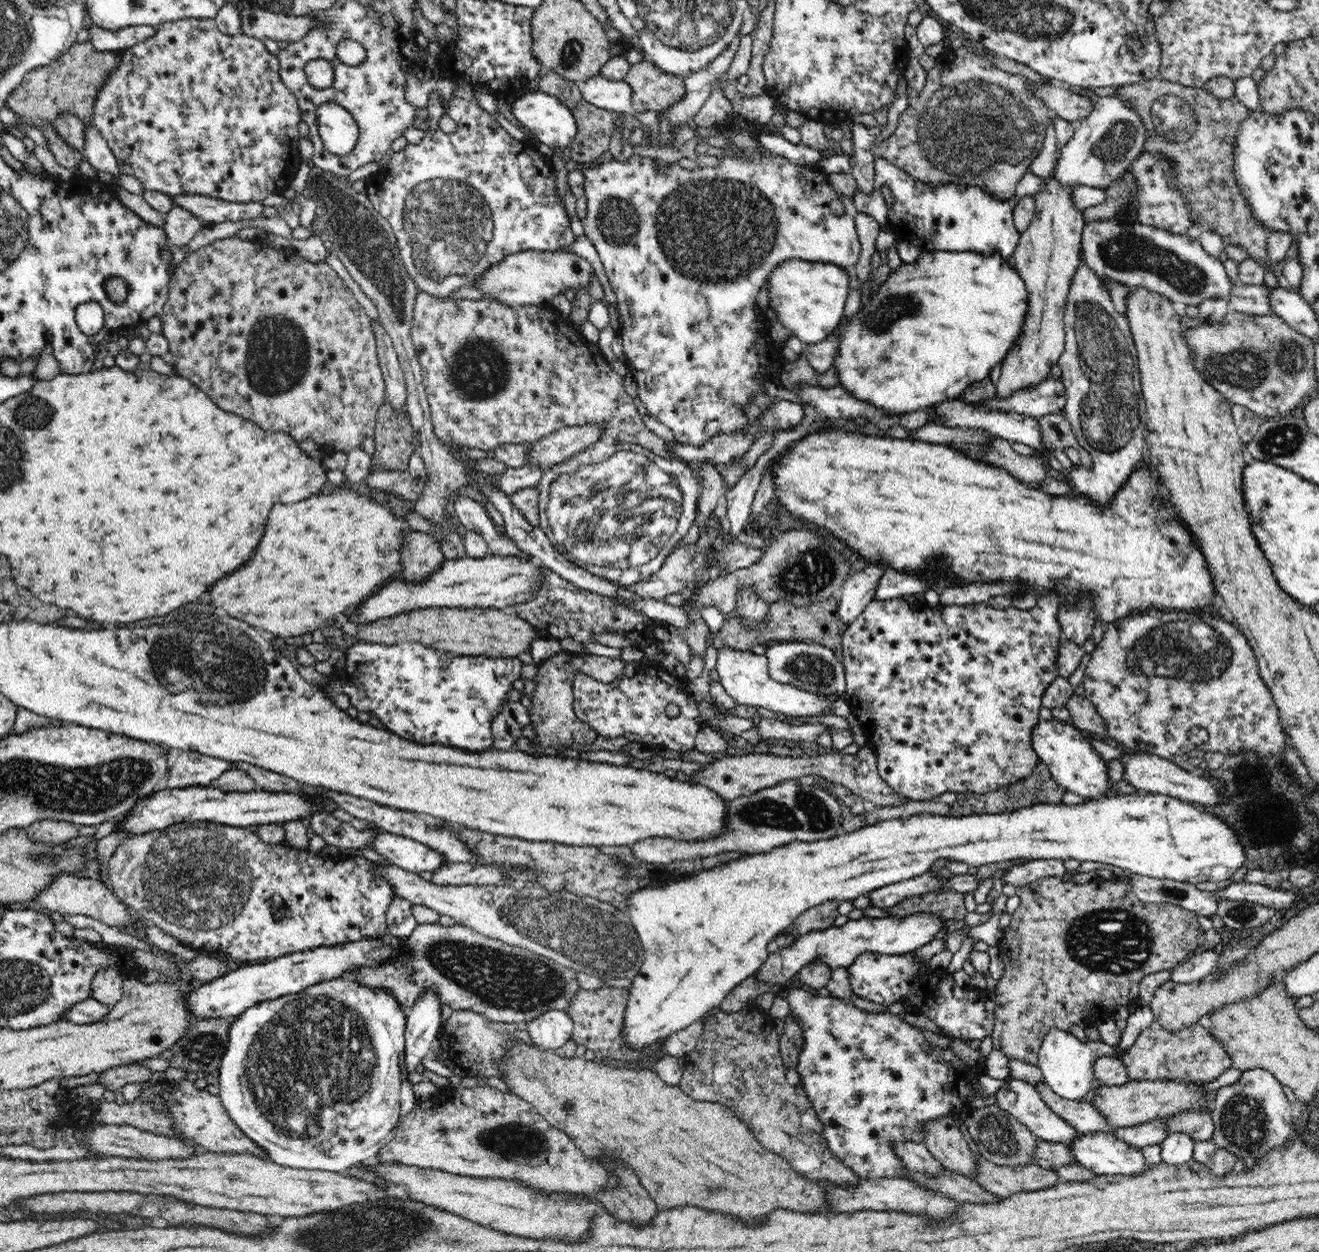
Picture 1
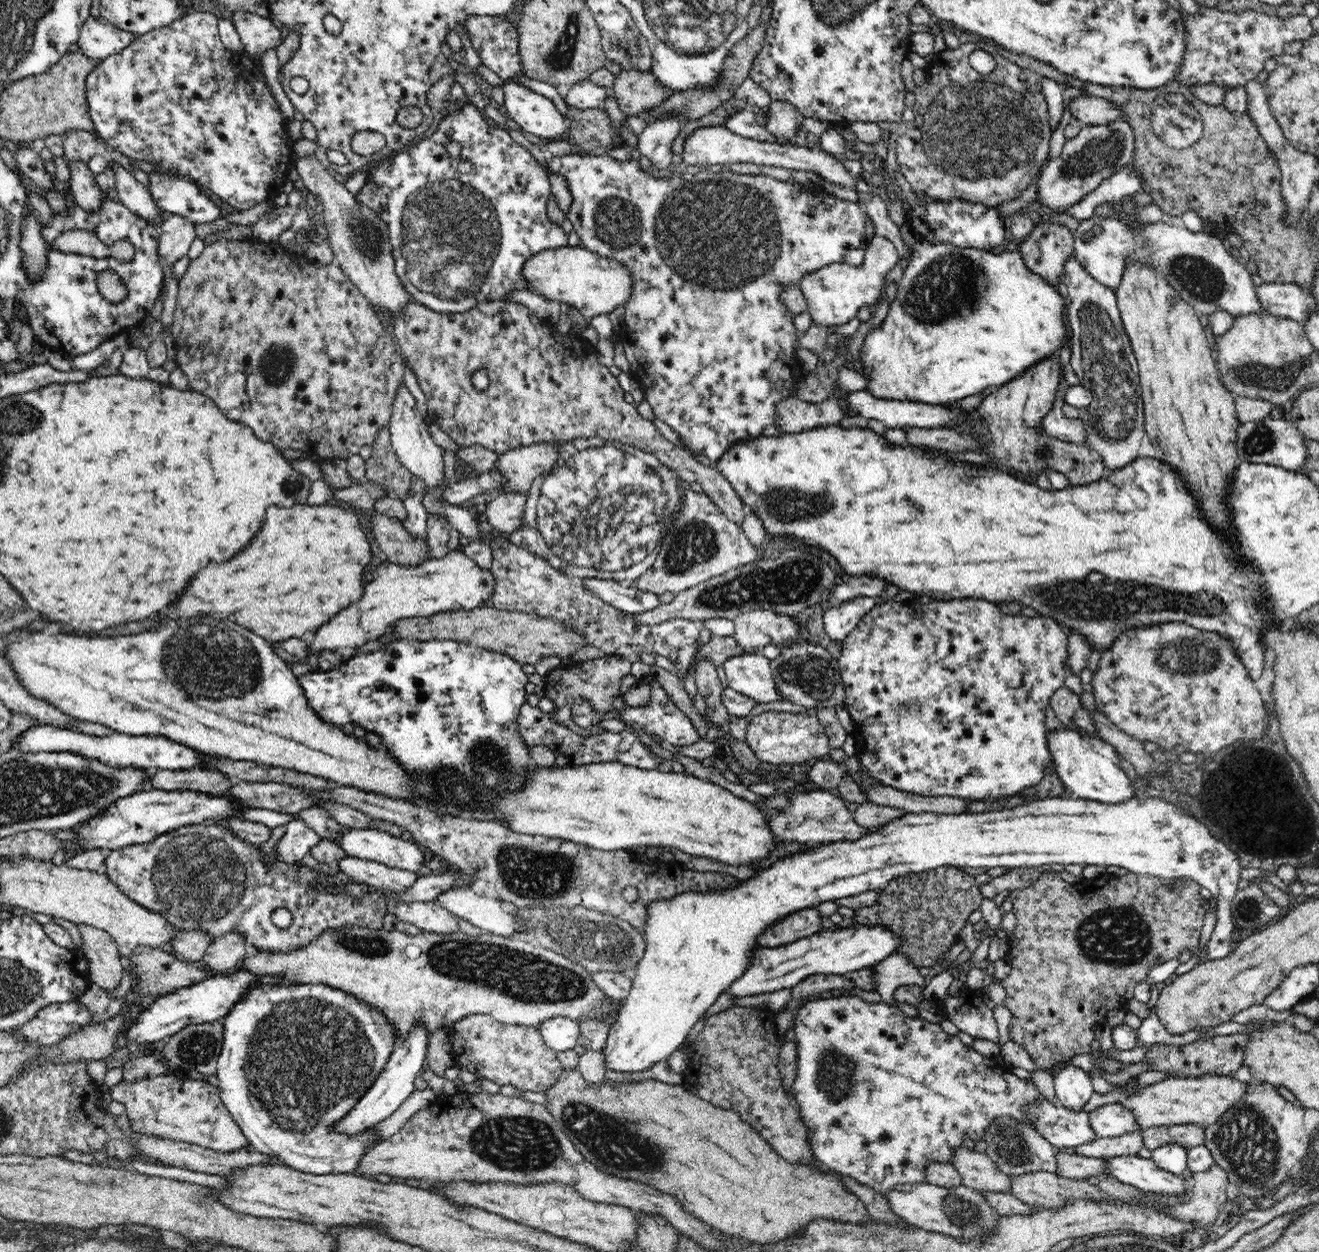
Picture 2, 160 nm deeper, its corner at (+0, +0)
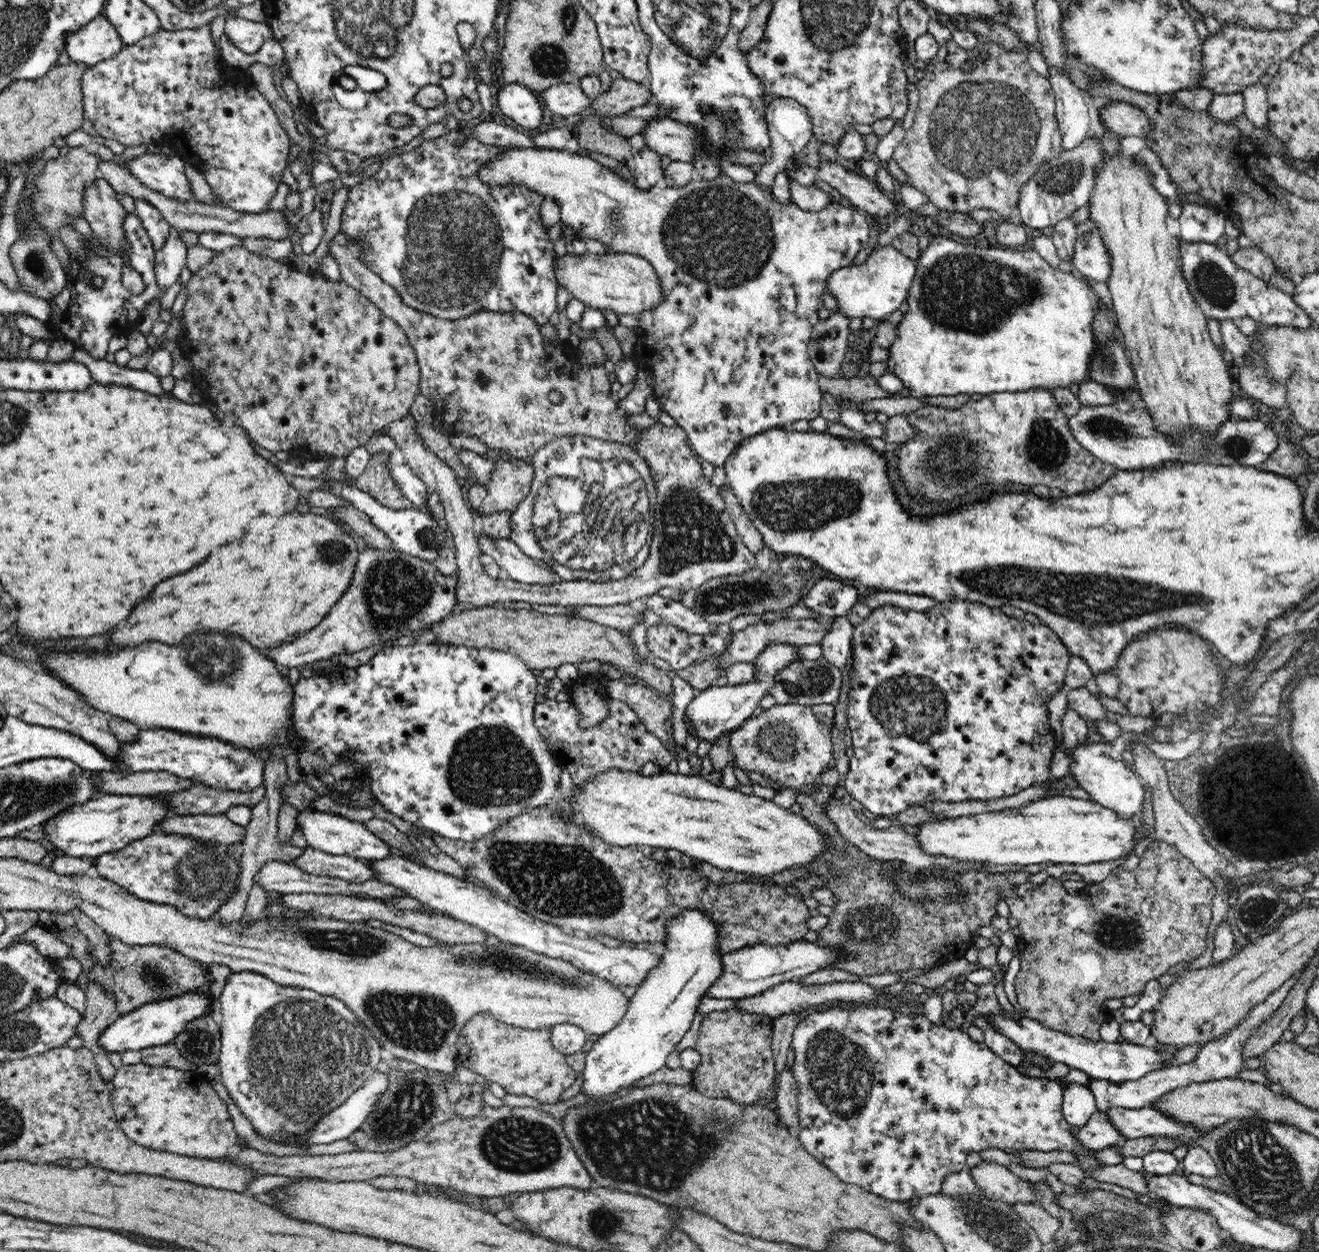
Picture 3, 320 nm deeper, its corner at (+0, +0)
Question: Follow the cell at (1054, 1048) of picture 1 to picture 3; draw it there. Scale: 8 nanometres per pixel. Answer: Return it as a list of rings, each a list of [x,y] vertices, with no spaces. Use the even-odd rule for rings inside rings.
[[[1065,1083],[1063,1115],[1071,1128],[1082,1128],[1097,1111],[1094,1095],[1082,1084]]]

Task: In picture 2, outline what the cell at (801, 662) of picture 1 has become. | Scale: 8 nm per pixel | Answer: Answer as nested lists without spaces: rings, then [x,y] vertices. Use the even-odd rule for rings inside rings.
[[[811,641],[782,646],[782,654],[771,660],[771,675],[784,700],[806,709],[834,708],[843,704],[844,683],[838,661],[824,648]]]

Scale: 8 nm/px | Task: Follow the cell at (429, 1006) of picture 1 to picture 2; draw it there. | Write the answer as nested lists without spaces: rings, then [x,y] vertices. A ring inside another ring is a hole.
[[[416,1025],[409,1032],[409,1035],[392,1050],[386,1066],[380,1070],[380,1074],[371,1088],[362,1094],[362,1098],[348,1110],[348,1114],[344,1114],[340,1120],[336,1120],[332,1126],[328,1127],[334,1133],[353,1135],[372,1129],[378,1122],[392,1116],[400,1108],[400,1104],[416,1090],[414,1080],[416,1080],[416,1074],[423,1068],[424,1060],[427,1058],[426,1048],[428,1048],[428,1033],[424,1031],[422,1025]]]

